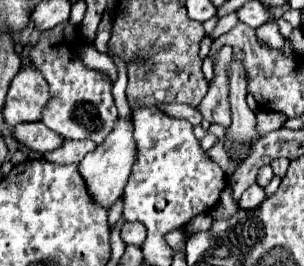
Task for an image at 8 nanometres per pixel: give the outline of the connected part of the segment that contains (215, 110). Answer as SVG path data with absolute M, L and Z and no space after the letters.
M224 46L216 54L214 80L212 80L210 90L204 96L204 100L196 106L196 110L204 116L204 120L222 124L226 130L228 130L228 124L232 122L232 116L228 110L228 72L226 72L228 64L230 64L230 56L232 56L230 46Z

